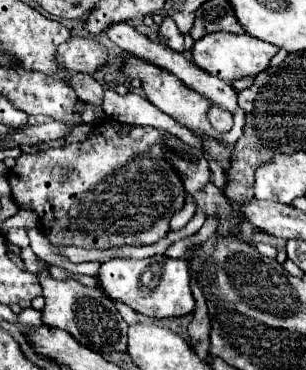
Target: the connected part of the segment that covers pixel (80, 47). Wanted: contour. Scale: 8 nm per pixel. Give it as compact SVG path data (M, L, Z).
M70 38L58 48L58 62L64 68L64 74L94 74L106 64L106 48L96 40Z

